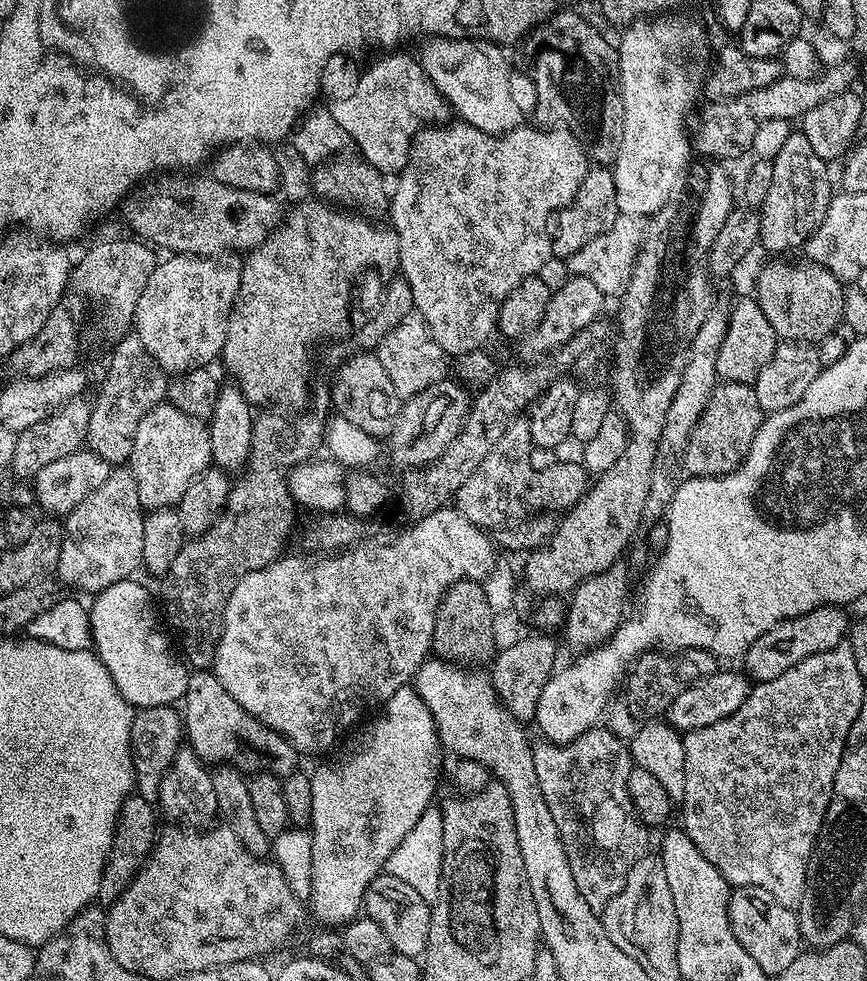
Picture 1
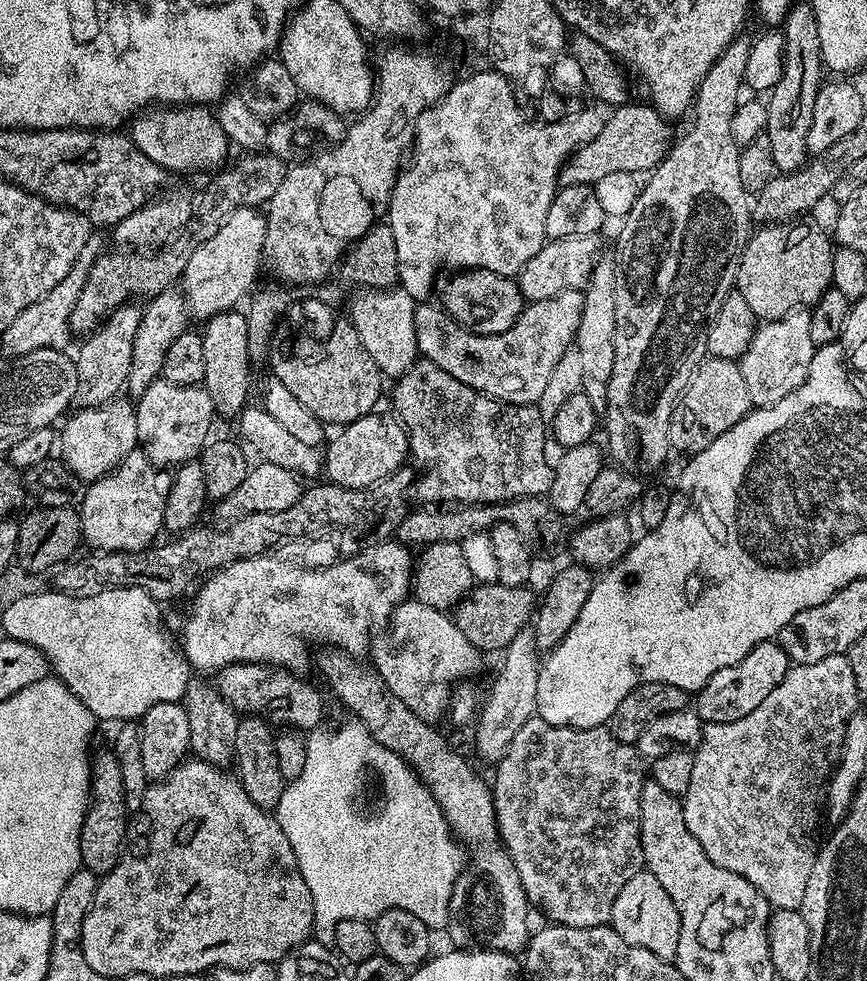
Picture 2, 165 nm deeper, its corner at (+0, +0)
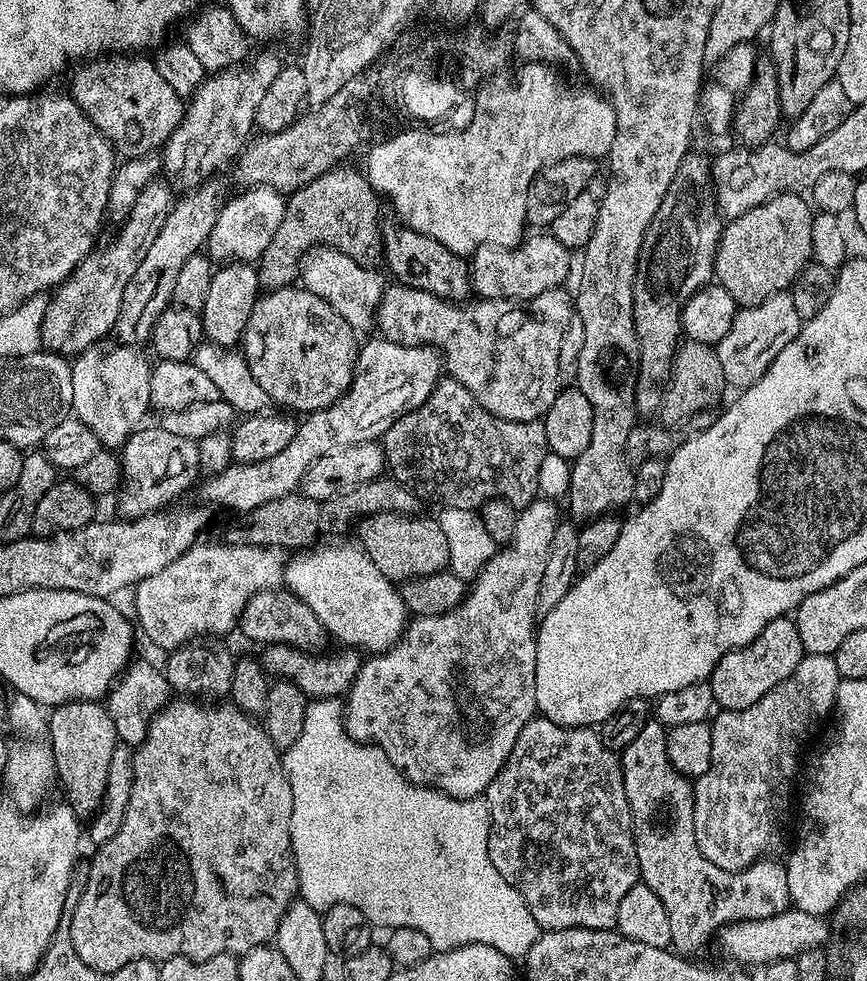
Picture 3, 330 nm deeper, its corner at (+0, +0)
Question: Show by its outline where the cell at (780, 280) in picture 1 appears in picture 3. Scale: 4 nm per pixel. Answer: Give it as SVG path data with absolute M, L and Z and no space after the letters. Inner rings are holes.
M784 192L727 221L716 251L715 283L730 290L730 298L740 308L758 306L774 294L789 291L800 271L812 260L813 215L803 195Z

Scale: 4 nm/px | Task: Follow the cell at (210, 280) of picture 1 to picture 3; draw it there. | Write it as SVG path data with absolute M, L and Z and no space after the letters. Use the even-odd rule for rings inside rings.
M246 188L225 203L224 208L218 214L218 222L214 222L214 230L210 230L206 252L213 261L216 262L256 262L270 246L270 238L278 231L278 226L282 223L282 214L286 203L285 197L272 188Z

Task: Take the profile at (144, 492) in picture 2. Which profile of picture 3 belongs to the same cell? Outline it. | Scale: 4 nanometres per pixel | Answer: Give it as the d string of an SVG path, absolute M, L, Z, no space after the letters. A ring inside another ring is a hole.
M159 426L148 427L133 432L118 452L122 479L115 500L120 511L117 513L125 520L136 520L175 505L179 501L176 499L201 475L197 441L178 438L178 434L170 434Z

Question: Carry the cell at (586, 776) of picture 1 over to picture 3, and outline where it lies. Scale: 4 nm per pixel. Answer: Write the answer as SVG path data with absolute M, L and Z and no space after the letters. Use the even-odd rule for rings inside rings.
M537 715L530 722L526 722L526 726L522 726L522 734L518 734L518 742L514 742L514 750L510 754L510 758L504 763L502 770L494 778L494 782L490 782L486 799L492 819L492 825L487 832L490 862L498 870L501 880L510 882L510 886L514 886L517 896L524 899L530 914L534 914L534 922L538 922L538 926L542 930L549 932L570 930L571 928L615 929L618 922L618 906L622 906L622 898L626 898L626 894L630 894L632 887L641 883L641 879L638 854L632 833L630 802L626 798L626 786L624 785L624 775L620 769L620 758L602 742L599 731L592 726L567 728L558 722L550 722L542 715Z

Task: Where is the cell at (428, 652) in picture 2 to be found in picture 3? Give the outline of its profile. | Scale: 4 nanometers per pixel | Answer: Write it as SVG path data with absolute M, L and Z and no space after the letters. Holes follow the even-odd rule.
M320 542L311 550L293 555L296 557L284 566L283 587L306 602L318 614L318 622L322 622L329 637L337 636L341 645L368 654L387 652L400 641L410 623L400 588L370 562L363 548L340 543L344 542Z

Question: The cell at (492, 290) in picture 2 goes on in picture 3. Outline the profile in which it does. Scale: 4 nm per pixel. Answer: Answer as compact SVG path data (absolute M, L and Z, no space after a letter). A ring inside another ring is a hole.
M399 222L385 223L384 264L393 272L395 279L411 288L421 288L443 300L464 302L470 293L470 264L465 257L451 252L442 242L418 234L418 230L406 228Z

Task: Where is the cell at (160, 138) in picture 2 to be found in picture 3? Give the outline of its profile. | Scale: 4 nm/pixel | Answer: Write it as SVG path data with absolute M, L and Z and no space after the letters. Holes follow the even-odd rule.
M112 54L107 58L92 58L87 63L77 63L71 69L72 99L124 158L144 158L155 153L152 152L155 148L156 151L163 149L164 143L184 117L185 101L178 94L174 94L172 87L162 79L162 74L158 74L155 63L146 57L144 54Z

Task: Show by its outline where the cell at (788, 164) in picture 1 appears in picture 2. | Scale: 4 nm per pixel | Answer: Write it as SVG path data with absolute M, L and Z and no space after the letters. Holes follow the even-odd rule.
M793 3L782 25L784 33L784 69L782 78L767 93L768 127L773 162L780 172L793 172L807 164L810 153L806 146L806 134L810 134L810 121L814 114L814 98L822 83L822 61L818 26L811 3Z

